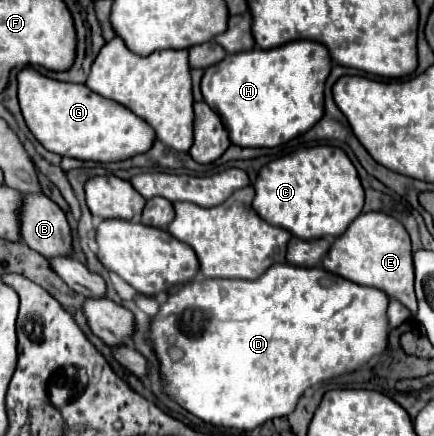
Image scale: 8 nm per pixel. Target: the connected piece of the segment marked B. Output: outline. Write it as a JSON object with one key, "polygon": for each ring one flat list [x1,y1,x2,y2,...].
{"polygon":[[24,195,22,239,46,259,72,255,72,229,66,215,46,195]]}

